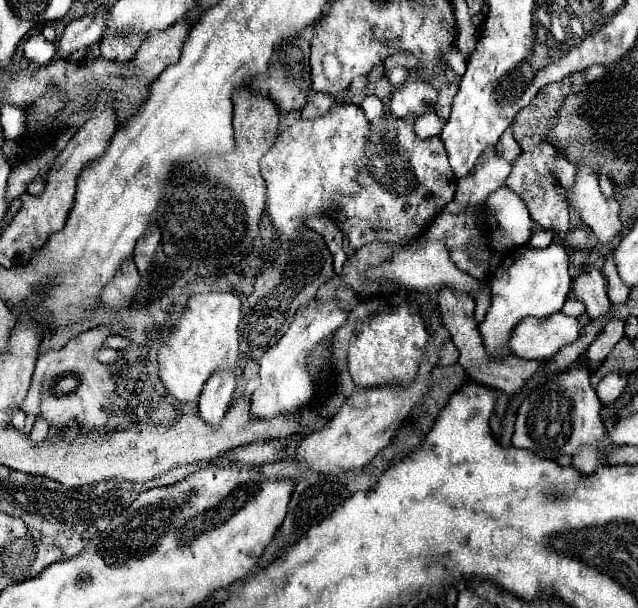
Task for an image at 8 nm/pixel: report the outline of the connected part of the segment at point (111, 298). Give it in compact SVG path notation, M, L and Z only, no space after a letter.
M129 258L119 266L113 280L103 288L101 300L113 308L125 308L135 298L137 286L139 286L139 272L133 258Z

